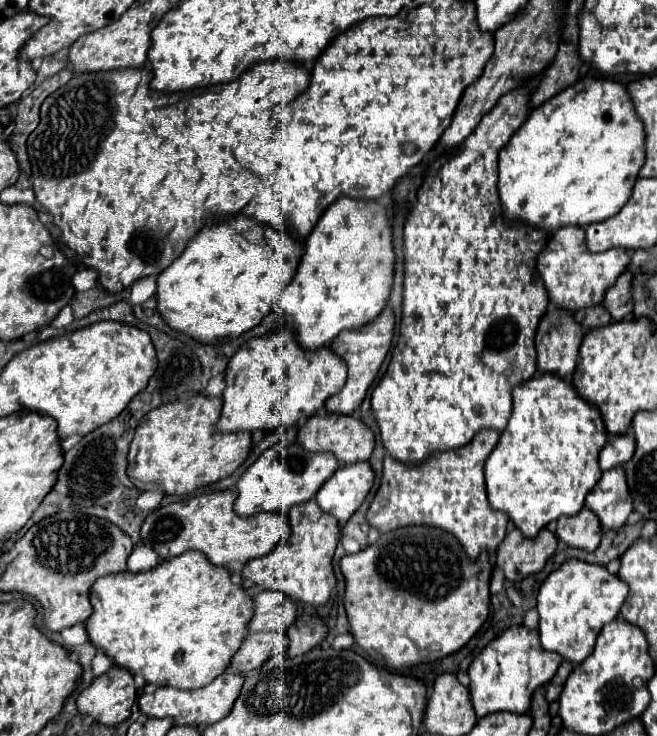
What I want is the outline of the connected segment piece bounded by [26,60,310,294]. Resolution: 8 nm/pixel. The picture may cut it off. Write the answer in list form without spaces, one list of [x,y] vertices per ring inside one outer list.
[[[276,60],[276,62],[266,62],[266,64],[256,64],[252,66],[246,74],[242,74],[236,82],[220,84],[218,90],[214,92],[180,92],[180,94],[156,94],[148,88],[150,84],[150,70],[118,70],[118,72],[108,72],[108,74],[76,74],[70,82],[60,86],[56,92],[52,92],[44,102],[40,110],[40,124],[38,128],[28,136],[28,160],[30,160],[30,170],[32,170],[32,190],[36,194],[38,204],[52,216],[54,226],[60,230],[60,240],[64,246],[68,246],[72,252],[76,252],[78,258],[84,258],[84,266],[88,270],[98,272],[98,282],[100,286],[110,292],[122,292],[130,288],[134,282],[156,276],[160,274],[166,266],[178,258],[190,238],[194,238],[204,226],[222,222],[228,216],[236,216],[248,200],[256,194],[258,178],[250,172],[244,172],[234,160],[234,148],[248,142],[250,138],[262,134],[268,128],[268,120],[272,114],[272,108],[278,104],[290,104],[298,94],[302,94],[308,88],[308,78],[310,72],[302,68],[300,64]]]

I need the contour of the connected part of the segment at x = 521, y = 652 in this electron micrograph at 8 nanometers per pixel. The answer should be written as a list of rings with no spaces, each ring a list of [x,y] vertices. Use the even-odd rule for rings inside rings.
[[[512,626],[502,636],[494,638],[470,664],[470,700],[478,718],[492,712],[514,712],[526,714],[530,706],[532,692],[556,674],[560,666],[560,658],[556,654],[548,654],[540,650],[540,640],[536,638],[536,630],[526,630],[524,626]]]

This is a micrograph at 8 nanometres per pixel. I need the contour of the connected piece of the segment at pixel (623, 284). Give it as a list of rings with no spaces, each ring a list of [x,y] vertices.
[[[624,272],[616,284],[606,292],[602,306],[610,312],[614,322],[624,320],[632,312],[632,296],[630,296],[630,282],[632,282],[632,272]]]

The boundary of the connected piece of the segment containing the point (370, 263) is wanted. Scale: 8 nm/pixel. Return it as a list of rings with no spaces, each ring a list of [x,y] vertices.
[[[340,198],[334,202],[314,226],[312,234],[304,240],[304,252],[298,264],[298,272],[292,282],[282,290],[280,304],[286,322],[292,324],[292,332],[300,348],[318,350],[328,346],[342,330],[358,330],[372,322],[386,306],[394,274],[394,250],[392,232],[388,226],[384,206],[376,202],[352,202],[352,198]]]

